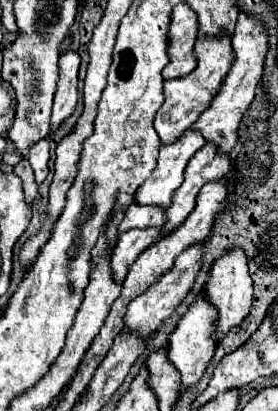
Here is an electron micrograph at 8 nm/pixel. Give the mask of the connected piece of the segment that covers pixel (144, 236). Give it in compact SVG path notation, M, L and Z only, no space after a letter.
M145 228L145 230L127 230L119 234L117 244L113 248L111 258L111 270L113 270L113 282L123 282L127 276L129 266L137 260L137 256L149 248L159 238L157 228Z

